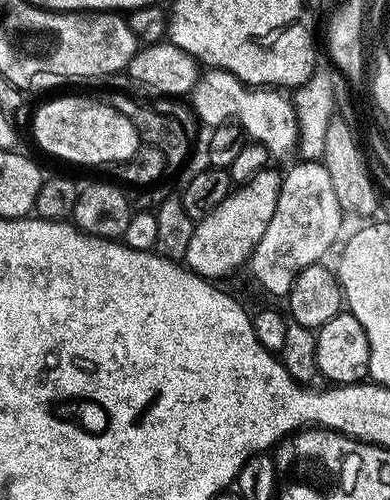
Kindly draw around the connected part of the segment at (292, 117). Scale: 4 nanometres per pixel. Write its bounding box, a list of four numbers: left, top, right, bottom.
[189,69,299,158]

